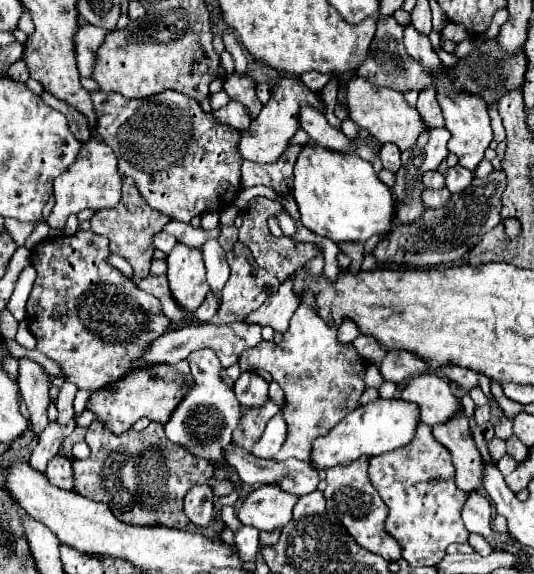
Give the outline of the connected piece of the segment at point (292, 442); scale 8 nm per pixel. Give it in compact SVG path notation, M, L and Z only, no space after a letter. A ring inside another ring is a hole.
M305 291L301 297L301 305L291 317L289 329L283 333L281 343L261 341L257 347L243 351L237 361L241 371L247 369L265 369L273 375L273 379L285 391L285 401L281 405L281 415L289 427L287 441L281 451L273 457L277 461L285 461L289 457L301 459L309 463L309 451L313 451L313 439L319 439L337 425L349 411L359 407L359 399L365 385L367 363L357 353L353 343L339 343L337 329L329 327L319 315L315 307L315 297L311 291Z

